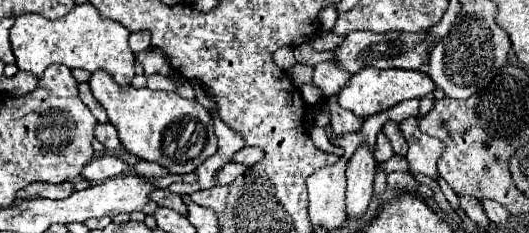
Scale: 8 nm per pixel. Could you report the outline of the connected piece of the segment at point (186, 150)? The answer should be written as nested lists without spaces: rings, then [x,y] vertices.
[[[95,71],[89,79],[93,97],[105,107],[109,123],[115,125],[123,147],[145,161],[153,161],[169,173],[191,173],[217,151],[217,135],[209,111],[195,99],[183,99],[175,91],[135,89],[117,85],[105,71]]]

